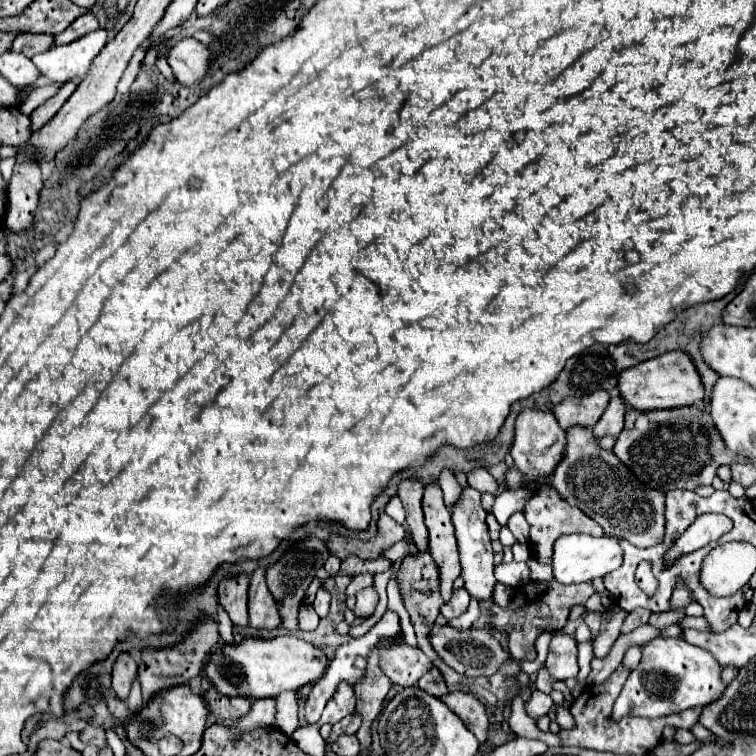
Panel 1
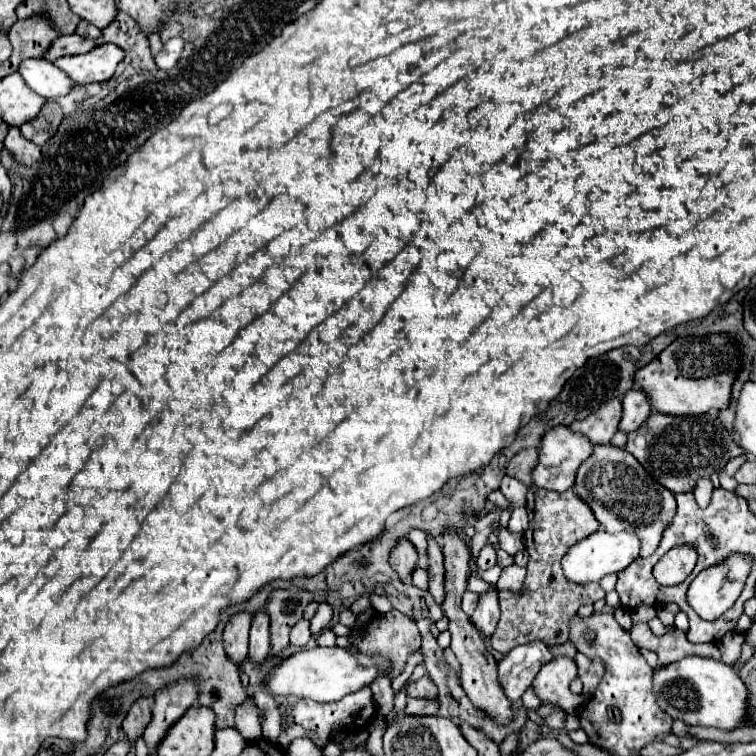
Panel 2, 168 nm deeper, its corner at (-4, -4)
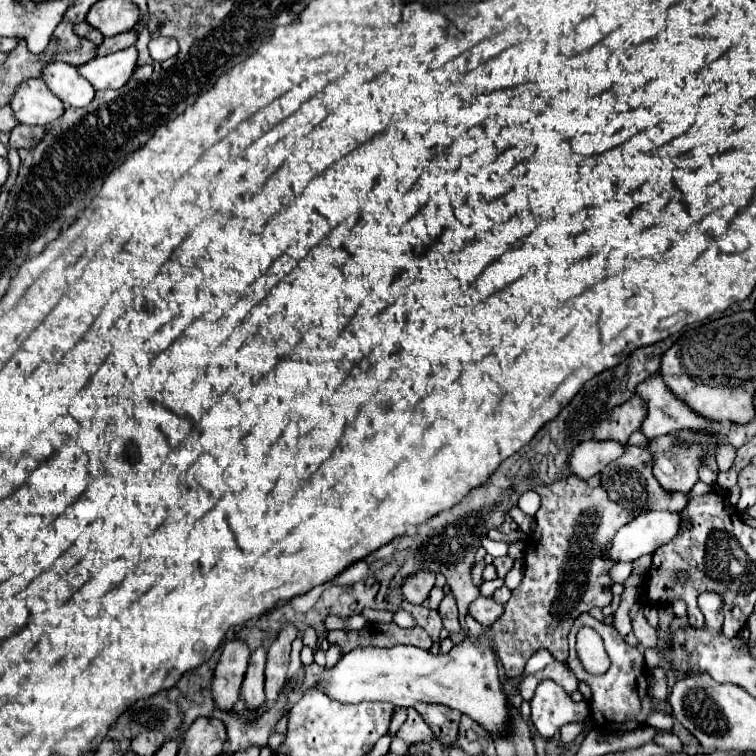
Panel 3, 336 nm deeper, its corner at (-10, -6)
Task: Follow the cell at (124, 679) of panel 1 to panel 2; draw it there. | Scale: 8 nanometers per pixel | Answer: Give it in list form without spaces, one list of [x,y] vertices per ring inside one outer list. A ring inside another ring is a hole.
[[[138,699],[130,713],[126,715],[124,723],[122,723],[122,731],[126,733],[126,737],[130,741],[136,741],[138,737],[142,737],[146,725],[150,723],[150,717],[152,717],[152,709],[150,709],[150,699]]]

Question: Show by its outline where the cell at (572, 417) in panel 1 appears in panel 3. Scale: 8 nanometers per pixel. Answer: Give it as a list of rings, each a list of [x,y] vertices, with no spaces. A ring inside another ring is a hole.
[[[632,395],[632,399],[628,399],[628,403],[622,403],[618,407],[612,409],[612,415],[600,423],[600,427],[596,427],[594,431],[594,439],[612,439],[618,443],[626,443],[628,437],[640,429],[640,423],[644,419],[644,401],[638,395]]]

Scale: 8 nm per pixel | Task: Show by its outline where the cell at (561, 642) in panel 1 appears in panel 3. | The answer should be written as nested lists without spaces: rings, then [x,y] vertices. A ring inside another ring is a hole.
[[[544,679],[538,685],[530,705],[532,705],[532,723],[534,723],[534,727],[538,729],[538,733],[542,737],[552,737],[566,723],[584,723],[588,719],[588,715],[590,715],[586,701],[578,701],[578,703],[572,701],[572,697],[552,679]]]

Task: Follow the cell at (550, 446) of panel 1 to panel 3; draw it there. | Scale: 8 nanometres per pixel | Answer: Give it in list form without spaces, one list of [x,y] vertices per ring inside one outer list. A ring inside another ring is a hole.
[[[584,441],[568,457],[568,469],[578,479],[588,481],[592,475],[600,473],[604,465],[612,463],[622,455],[622,445],[616,441]]]

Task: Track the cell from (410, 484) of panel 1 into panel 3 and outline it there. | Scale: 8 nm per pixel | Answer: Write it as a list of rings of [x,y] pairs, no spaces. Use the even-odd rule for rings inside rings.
[[[448,591],[438,607],[438,613],[442,617],[444,627],[448,629],[448,633],[452,631],[460,631],[460,623],[458,623],[458,609],[456,609],[456,599],[452,595],[452,591]]]

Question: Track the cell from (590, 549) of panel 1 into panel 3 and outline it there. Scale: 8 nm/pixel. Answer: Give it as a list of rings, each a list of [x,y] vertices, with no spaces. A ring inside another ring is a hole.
[[[650,511],[638,515],[616,531],[606,555],[612,563],[632,563],[642,555],[652,555],[652,551],[676,535],[678,525],[680,513]]]

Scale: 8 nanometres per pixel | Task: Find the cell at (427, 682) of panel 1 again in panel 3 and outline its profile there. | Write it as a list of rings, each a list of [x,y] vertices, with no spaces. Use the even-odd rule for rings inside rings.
[[[408,707],[408,719],[404,721],[404,725],[398,731],[398,737],[402,737],[408,745],[416,743],[420,739],[432,739],[434,733],[428,727],[428,723],[422,719],[420,713],[414,711],[414,707]]]

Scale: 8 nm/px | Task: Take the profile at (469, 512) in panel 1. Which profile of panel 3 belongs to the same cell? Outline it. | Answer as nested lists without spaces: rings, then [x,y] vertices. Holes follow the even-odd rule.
[[[488,635],[480,637],[466,637],[462,643],[454,645],[448,655],[432,655],[430,651],[396,645],[392,649],[378,649],[378,647],[356,647],[344,653],[336,665],[322,667],[320,679],[316,689],[324,691],[330,699],[340,703],[362,703],[362,701],[388,701],[396,707],[412,707],[416,701],[426,703],[442,703],[460,713],[470,715],[476,723],[480,723],[490,735],[504,733],[508,727],[508,697],[502,693],[502,685],[498,681],[498,667],[496,667],[496,651],[492,647],[492,639]]]

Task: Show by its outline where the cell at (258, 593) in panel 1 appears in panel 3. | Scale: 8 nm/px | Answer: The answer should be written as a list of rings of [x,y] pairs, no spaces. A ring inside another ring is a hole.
[[[254,649],[252,657],[250,657],[250,667],[248,667],[244,683],[242,683],[242,697],[246,701],[246,707],[252,711],[260,709],[266,703],[264,667],[266,667],[266,649]]]

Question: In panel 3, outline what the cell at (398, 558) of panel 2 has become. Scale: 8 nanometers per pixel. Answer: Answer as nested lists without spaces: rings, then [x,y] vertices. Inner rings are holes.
[[[418,571],[404,579],[402,593],[410,603],[424,603],[432,587],[434,587],[434,575],[430,571]]]

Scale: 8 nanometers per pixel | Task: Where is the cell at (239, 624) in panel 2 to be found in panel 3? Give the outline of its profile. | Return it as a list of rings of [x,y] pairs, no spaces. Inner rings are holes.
[[[240,637],[224,645],[212,683],[214,701],[224,711],[232,709],[240,697],[240,687],[244,681],[244,673],[248,669],[248,659],[250,659],[250,649]]]

